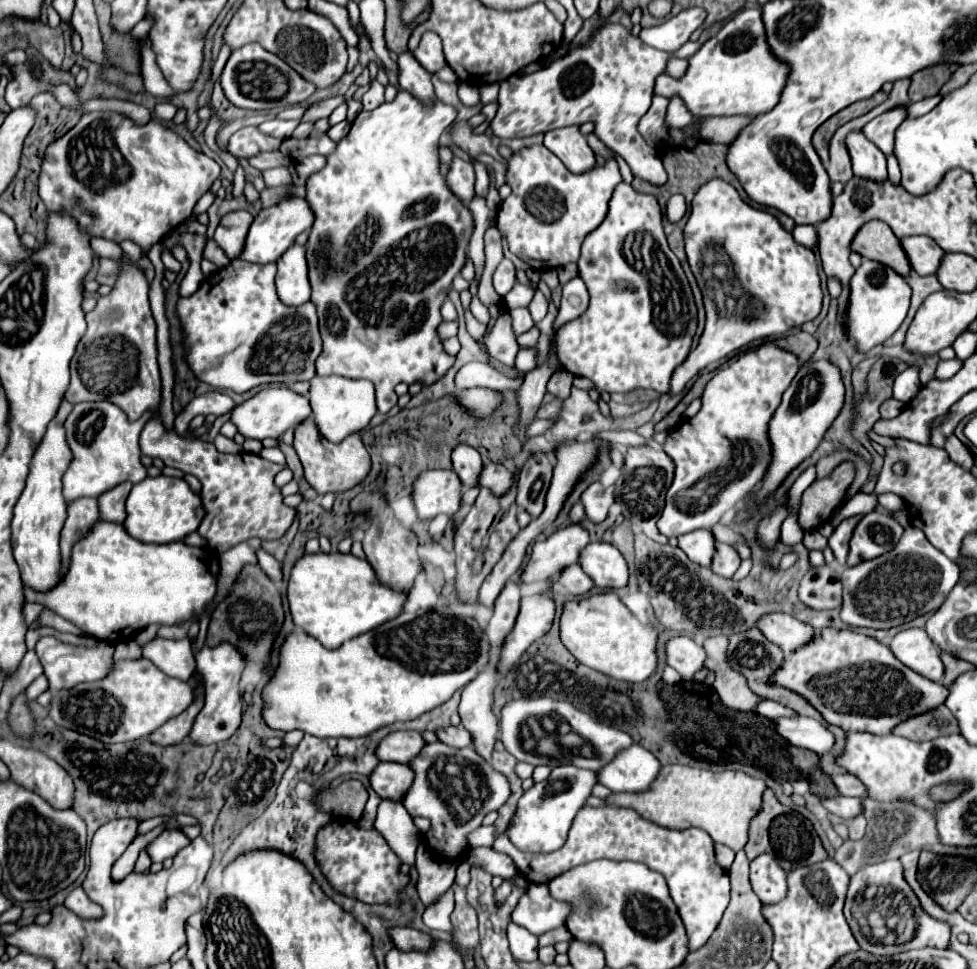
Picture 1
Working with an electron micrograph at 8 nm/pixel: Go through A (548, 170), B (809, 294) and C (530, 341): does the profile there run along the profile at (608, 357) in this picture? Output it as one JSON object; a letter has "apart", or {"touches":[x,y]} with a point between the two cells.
{"A":{"touches":[600,223]},"B":{"touches":[678,367]},"C":"apart"}

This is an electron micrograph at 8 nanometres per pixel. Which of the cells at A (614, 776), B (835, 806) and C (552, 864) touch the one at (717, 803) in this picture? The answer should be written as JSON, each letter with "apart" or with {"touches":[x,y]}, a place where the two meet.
{"A":{"touches":[640,791]},"B":"apart","C":{"touches":[662,825]}}

